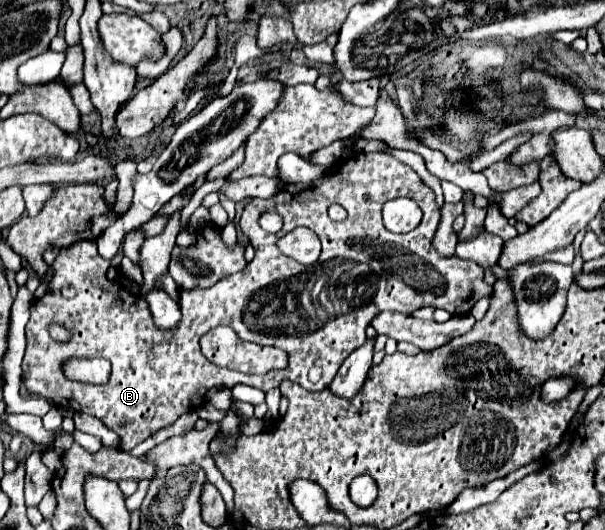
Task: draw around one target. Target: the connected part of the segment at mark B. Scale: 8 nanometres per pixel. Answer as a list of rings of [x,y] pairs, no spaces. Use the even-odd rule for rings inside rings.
[[[355,153],[353,157],[339,161],[333,167],[333,173],[317,179],[313,185],[283,185],[281,191],[277,191],[269,199],[253,197],[245,205],[243,215],[239,219],[239,227],[243,235],[247,235],[249,243],[255,249],[255,259],[249,263],[251,271],[241,271],[237,275],[231,275],[223,281],[217,281],[209,289],[197,287],[193,291],[181,291],[179,307],[183,317],[179,327],[173,331],[161,331],[159,327],[155,327],[145,299],[141,299],[131,291],[125,291],[121,283],[113,283],[105,279],[109,261],[97,253],[95,241],[79,241],[71,249],[63,249],[63,253],[57,255],[57,259],[53,261],[53,279],[47,293],[41,299],[35,299],[31,305],[31,319],[27,323],[27,351],[23,359],[23,377],[21,377],[23,385],[27,387],[29,393],[39,393],[41,397],[49,399],[59,407],[65,407],[77,413],[95,415],[111,431],[115,431],[121,437],[123,451],[133,449],[135,445],[145,441],[149,435],[153,435],[157,429],[163,429],[175,423],[183,413],[197,411],[207,401],[205,395],[213,387],[231,389],[237,383],[245,383],[261,391],[269,391],[273,387],[279,387],[281,381],[289,379],[299,383],[307,391],[323,391],[329,387],[329,383],[337,375],[341,363],[357,347],[363,345],[365,329],[371,325],[377,313],[399,311],[409,317],[415,309],[433,305],[453,315],[453,313],[469,311],[479,297],[491,295],[493,287],[483,283],[483,269],[477,263],[463,261],[459,257],[445,259],[433,251],[431,239],[437,229],[437,223],[439,223],[439,207],[435,205],[435,195],[431,187],[427,187],[409,165],[385,153]],[[395,197],[409,197],[423,211],[423,219],[419,227],[407,235],[395,235],[383,227],[381,207],[385,201]],[[331,203],[345,205],[349,217],[341,223],[331,221],[327,215],[327,207]],[[263,213],[277,213],[283,217],[283,229],[277,235],[269,235],[259,227],[259,217]],[[297,225],[307,225],[321,239],[323,249],[319,259],[313,265],[301,265],[281,255],[279,249],[275,247],[277,239],[289,233],[291,229],[295,229]],[[385,247],[395,249],[395,277],[389,275],[389,279],[387,279],[387,271],[377,259],[381,257],[381,249]],[[53,323],[63,325],[71,331],[71,339],[67,343],[55,341],[49,335],[49,325]],[[219,325],[231,327],[243,341],[275,345],[285,349],[289,353],[289,367],[283,371],[271,371],[267,375],[243,375],[243,373],[235,373],[235,371],[213,365],[211,361],[207,361],[207,357],[203,357],[199,347],[199,337]],[[95,357],[103,357],[111,361],[113,371],[111,371],[109,385],[79,383],[65,377],[63,373],[65,361],[95,359]]]

